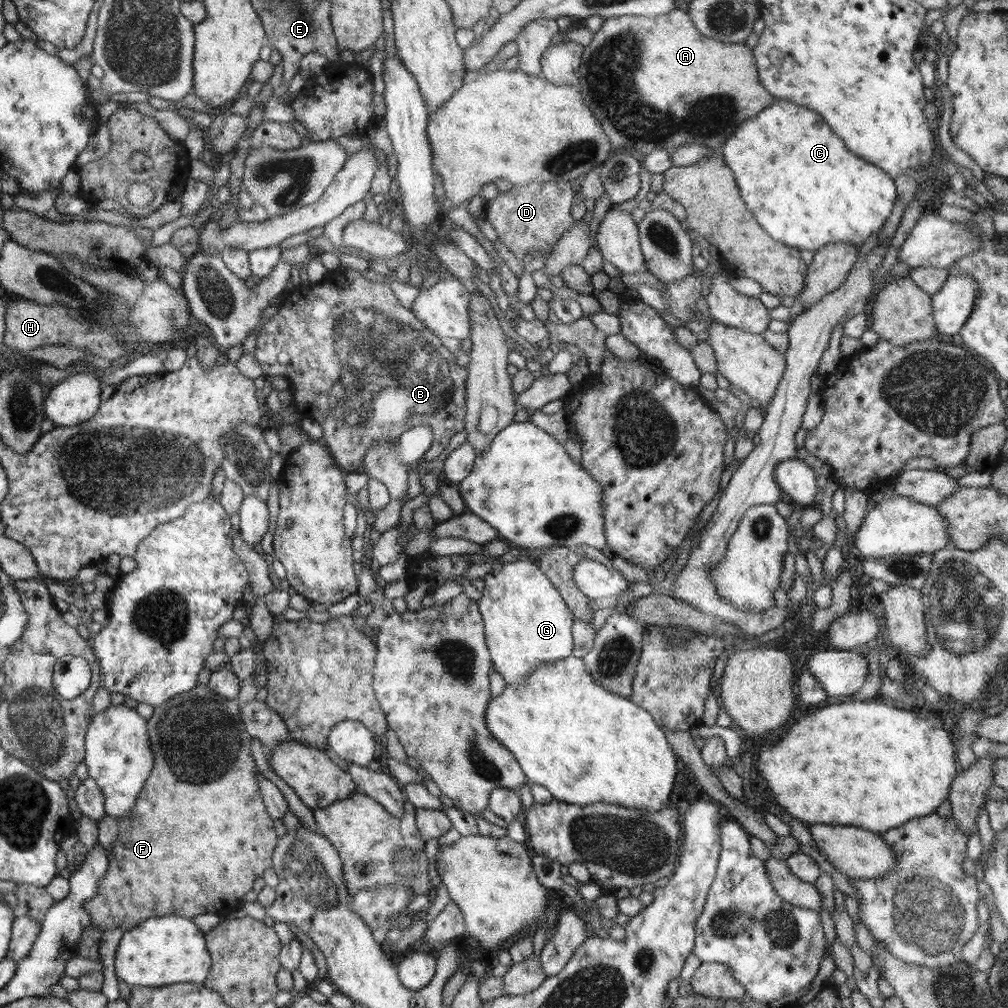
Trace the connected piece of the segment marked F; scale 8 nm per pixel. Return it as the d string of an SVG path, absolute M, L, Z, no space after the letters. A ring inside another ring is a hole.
M199 685L190 690L190 692L176 694L176 696L166 700L164 704L154 707L154 714L148 718L147 727L148 739L150 739L150 747L152 747L152 755L154 755L152 772L150 772L145 782L145 788L142 788L142 792L139 793L137 804L131 813L131 820L128 823L125 821L118 823L120 834L118 834L118 839L114 842L114 849L107 856L110 865L106 876L102 876L102 880L98 884L96 896L82 904L91 915L90 926L99 927L102 932L113 931L116 928L126 932L134 928L136 924L140 924L140 922L160 916L176 915L192 919L200 914L219 914L222 917L226 917L230 912L241 908L244 902L242 898L246 896L247 892L253 890L252 884L254 884L254 880L262 877L264 870L272 866L274 850L279 842L274 821L272 821L270 814L266 811L259 792L259 778L257 777L260 772L250 753L252 735L244 729L240 703L237 699L228 700L226 697L210 690L207 686Z

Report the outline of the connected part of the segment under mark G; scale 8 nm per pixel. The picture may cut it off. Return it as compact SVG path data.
M523 556L512 562L506 559L501 564L495 563L483 580L486 586L481 592L482 598L477 603L484 621L485 641L494 670L503 676L507 684L512 688L524 686L524 682L534 672L534 668L572 655L572 648L574 648L572 622L575 616L558 589L552 585L533 558Z

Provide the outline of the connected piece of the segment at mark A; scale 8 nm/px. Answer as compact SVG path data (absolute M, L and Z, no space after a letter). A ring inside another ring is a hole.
M679 8L667 12L665 15L655 17L636 15L608 17L605 18L602 28L594 33L591 43L584 47L581 58L583 61L578 72L579 84L577 86L587 107L590 107L590 112L596 115L598 123L602 125L602 131L608 135L610 145L612 145L614 151L632 151L641 157L650 154L656 149L672 149L682 146L682 144L702 144L714 150L719 150L746 118L756 116L762 108L771 106L778 100L770 95L770 92L762 86L762 81L758 79L758 67L752 50L745 42L725 43L700 34L696 26L694 26L690 15Z

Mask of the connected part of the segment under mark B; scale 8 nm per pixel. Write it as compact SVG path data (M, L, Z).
M348 267L329 270L326 273L322 283L311 284L310 286L298 286L289 293L285 294L282 302L279 304L279 312L260 326L256 348L254 348L255 360L260 364L265 376L281 375L289 382L290 390L293 392L292 404L295 406L295 412L300 413L302 419L312 418L316 420L324 431L322 443L327 448L329 454L333 457L335 463L341 467L345 473L361 472L362 460L375 446L375 443L389 443L397 446L400 436L414 428L414 426L429 426L432 430L432 447L426 452L422 459L432 461L438 458L447 448L450 440L465 427L465 388L468 379L467 368L463 368L455 355L450 353L448 348L444 347L442 338L433 334L415 314L404 308L400 300L394 296L394 292L388 282L378 283L368 280L362 273Z

